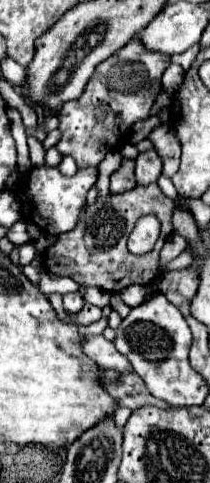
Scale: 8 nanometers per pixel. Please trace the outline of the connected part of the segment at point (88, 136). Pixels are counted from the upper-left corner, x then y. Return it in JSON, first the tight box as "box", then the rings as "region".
{"box":[56,37,170,169],"region":[[[132,37],[122,49],[102,61],[84,87],[80,99],[66,101],[56,111],[60,121],[58,129],[62,133],[56,149],[62,157],[74,157],[78,169],[84,169],[98,167],[108,153],[122,149],[132,137],[132,125],[150,117],[154,101],[162,91],[160,77],[168,63],[170,55],[146,49],[138,37]]]}

